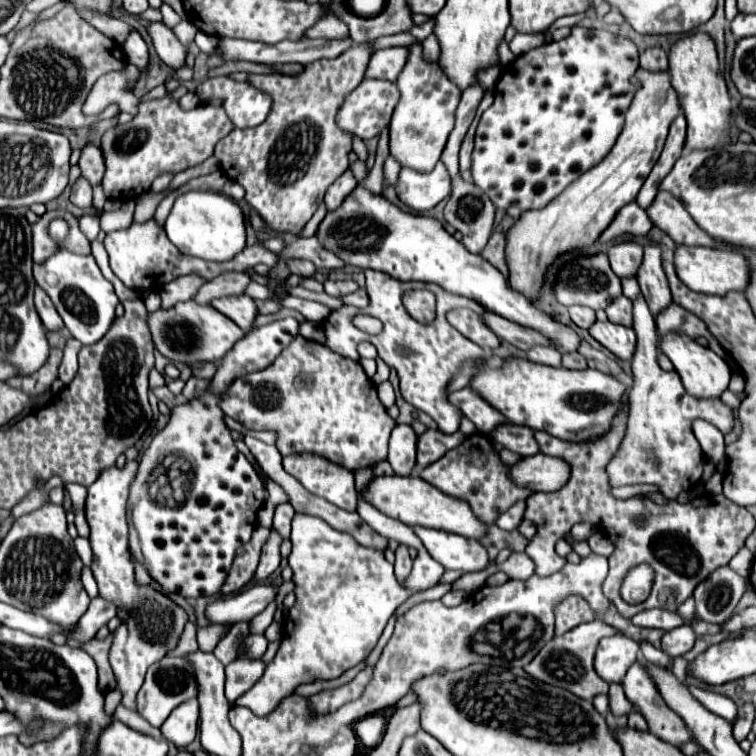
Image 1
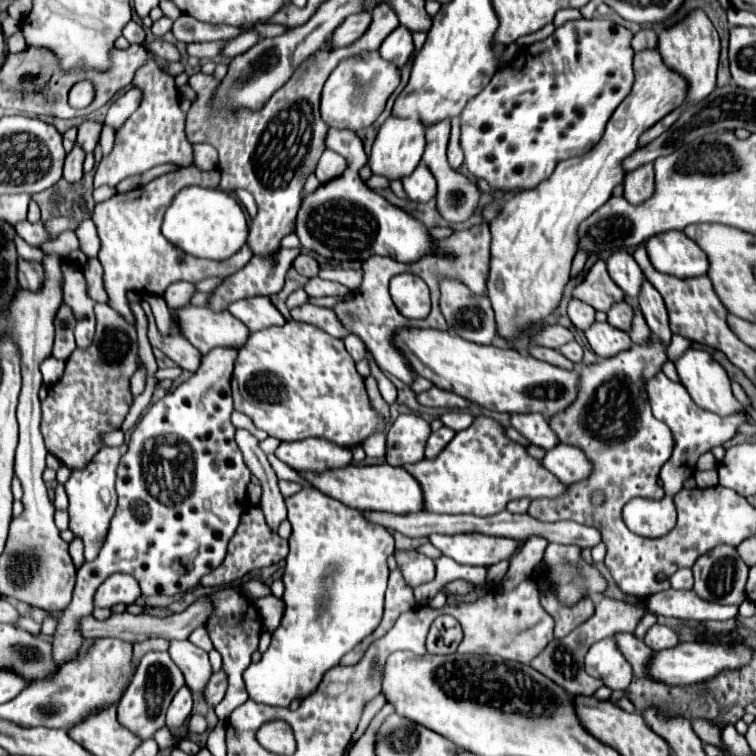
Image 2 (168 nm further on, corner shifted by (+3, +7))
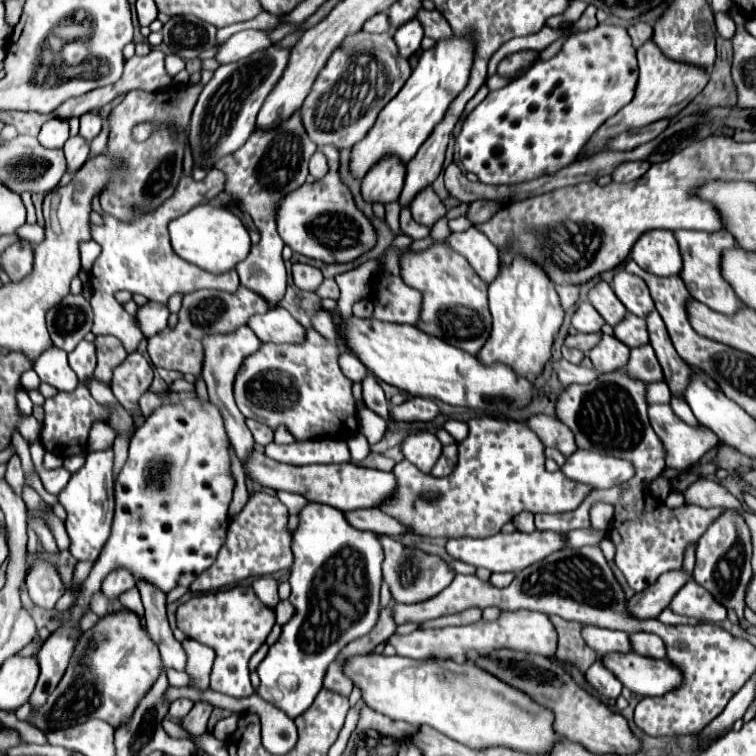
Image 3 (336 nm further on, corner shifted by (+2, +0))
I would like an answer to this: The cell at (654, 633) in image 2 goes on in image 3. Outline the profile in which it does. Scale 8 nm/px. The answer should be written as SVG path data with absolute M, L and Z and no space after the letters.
M634 632L630 634L630 638L632 638L632 650L636 654L650 658L666 658L666 644L660 636L648 632Z

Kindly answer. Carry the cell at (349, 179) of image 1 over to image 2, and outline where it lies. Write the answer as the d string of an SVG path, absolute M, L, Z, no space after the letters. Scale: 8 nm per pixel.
M327 149L327 151L323 151L323 155L321 155L319 163L317 163L315 175L317 175L317 179L321 183L327 183L327 181L339 177L345 171L345 167L347 167L347 161L339 153Z

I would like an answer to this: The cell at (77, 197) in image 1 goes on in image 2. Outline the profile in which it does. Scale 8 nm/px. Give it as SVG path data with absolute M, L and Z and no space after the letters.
M75 145L67 157L65 157L65 167L63 167L63 179L67 179L69 183L77 183L83 177L83 149L79 145Z

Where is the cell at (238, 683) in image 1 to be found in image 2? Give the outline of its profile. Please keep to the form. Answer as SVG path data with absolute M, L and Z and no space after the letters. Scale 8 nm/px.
M223 671L213 673L211 675L211 681L207 681L207 691L203 693L203 701L207 705L213 705L215 707L223 699L225 689L227 689L227 675Z

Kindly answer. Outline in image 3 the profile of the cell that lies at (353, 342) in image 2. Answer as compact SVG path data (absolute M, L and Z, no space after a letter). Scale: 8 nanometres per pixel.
M348 352L340 356L340 368L352 382L362 382L362 378L366 376L366 366L358 358L354 358L354 354Z

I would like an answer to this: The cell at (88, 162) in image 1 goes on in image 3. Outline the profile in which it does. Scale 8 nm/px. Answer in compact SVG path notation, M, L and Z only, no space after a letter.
M84 114L80 116L80 136L86 140L86 142L92 142L102 130L102 118L98 114Z

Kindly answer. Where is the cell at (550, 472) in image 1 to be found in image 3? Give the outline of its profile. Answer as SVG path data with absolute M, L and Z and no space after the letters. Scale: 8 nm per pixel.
M576 450L560 466L560 472L566 478L588 484L592 488L610 488L628 480L634 474L630 462L604 456L598 452L590 452L590 450L588 452Z

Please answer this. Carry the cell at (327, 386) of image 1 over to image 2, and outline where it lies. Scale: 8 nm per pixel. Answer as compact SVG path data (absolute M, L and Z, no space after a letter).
M287 321L283 327L269 327L269 329L261 329L257 333L251 333L249 339L247 339L247 345L241 347L239 355L237 355L237 361L235 361L235 367L233 367L233 401L235 401L235 409L249 415L253 419L253 423L267 431L271 437L277 437L281 441L299 441L299 439L307 439L307 437L325 437L341 447L355 447L357 443L361 443L363 439L367 439L369 435L377 433L377 431L385 431L385 425L381 421L381 417L373 411L373 407L369 405L369 397L367 397L367 391L365 391L365 385L363 385L363 379L361 375L355 371L355 361L351 359L351 355L347 353L345 345L341 339L335 339L331 335L327 335L325 331L321 331L319 327L311 325L311 323L303 323L303 321Z

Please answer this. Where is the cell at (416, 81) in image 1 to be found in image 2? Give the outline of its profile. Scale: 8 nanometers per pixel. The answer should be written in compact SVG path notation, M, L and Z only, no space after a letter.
M389 117L383 127L379 129L379 135L373 143L371 155L369 155L369 167L373 175L383 175L389 181L393 179L403 179L411 175L411 171L417 167L421 161L421 155L425 151L425 131L419 119L397 119Z

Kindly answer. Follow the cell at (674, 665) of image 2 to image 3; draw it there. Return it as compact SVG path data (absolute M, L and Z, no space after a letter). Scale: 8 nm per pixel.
M608 654L604 658L620 682L640 696L662 696L682 686L684 674L668 658L648 658L640 654Z

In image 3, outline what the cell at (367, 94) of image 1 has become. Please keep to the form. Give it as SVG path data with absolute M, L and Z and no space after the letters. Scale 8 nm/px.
M356 32L348 36L318 74L312 92L302 104L308 136L320 146L334 144L340 150L360 142L374 126L380 110L398 94L410 76L408 60L396 54L396 44L388 34Z

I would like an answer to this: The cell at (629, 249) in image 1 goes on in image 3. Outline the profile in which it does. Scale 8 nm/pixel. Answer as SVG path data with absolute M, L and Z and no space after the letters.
M620 270L614 274L612 290L620 298L620 302L626 306L626 310L640 316L640 318L644 318L654 308L650 290L640 276Z

